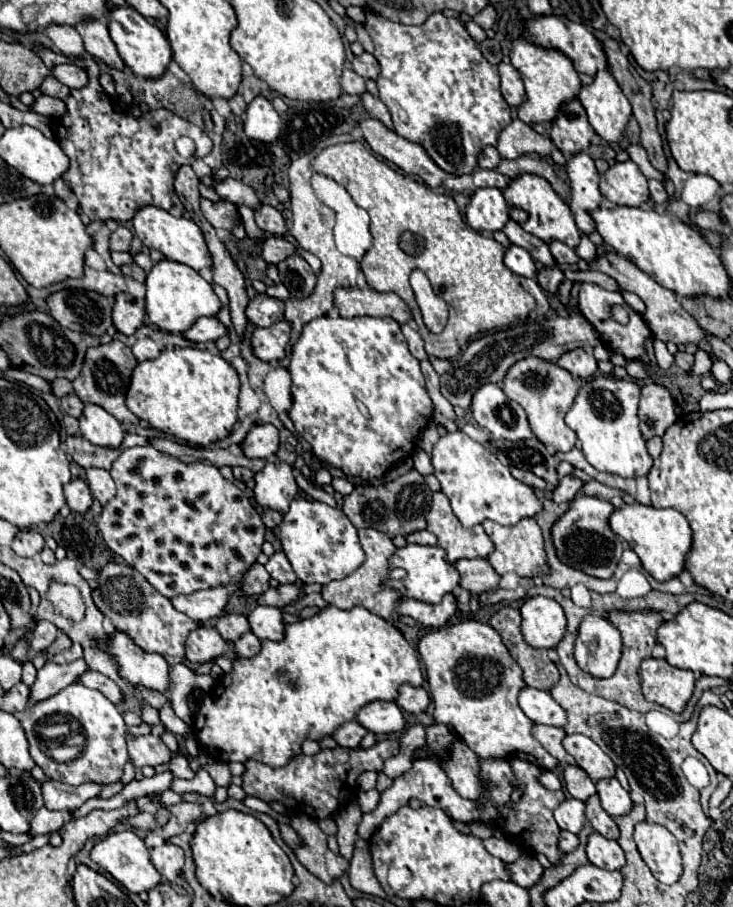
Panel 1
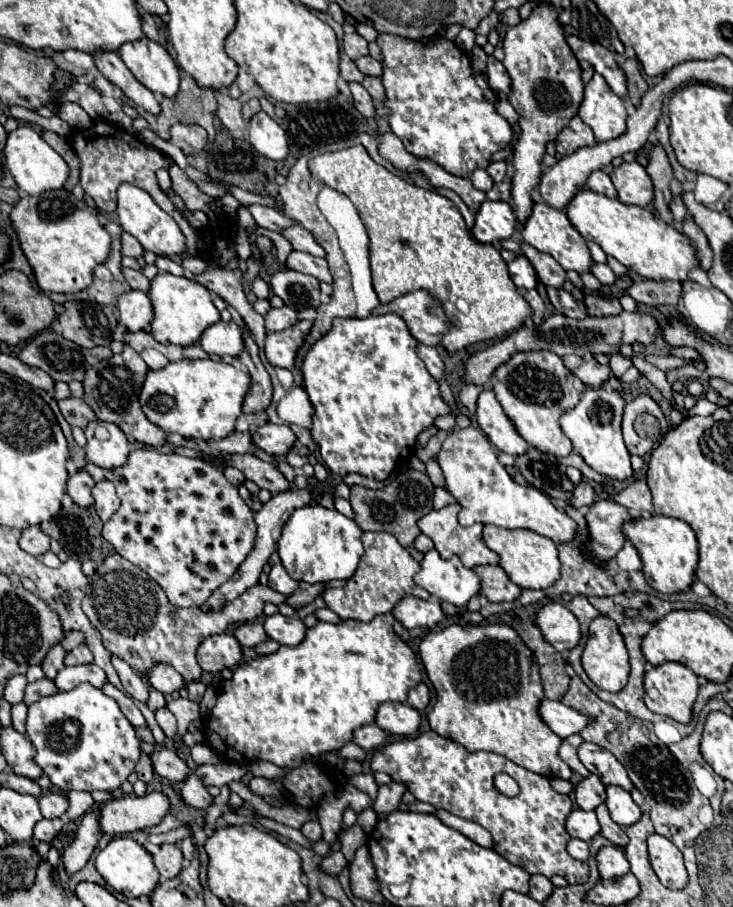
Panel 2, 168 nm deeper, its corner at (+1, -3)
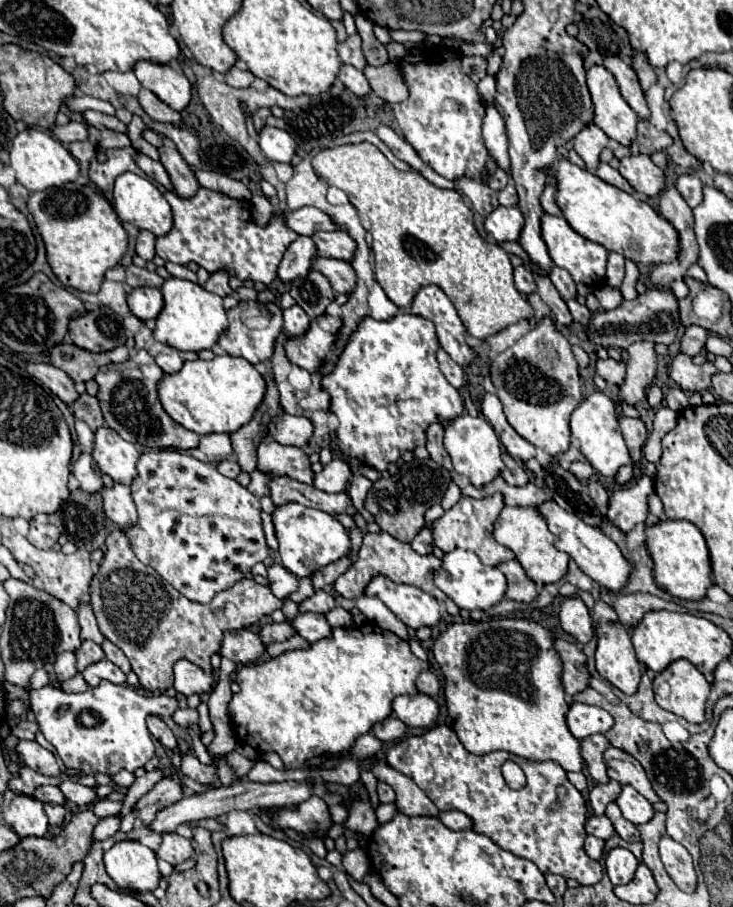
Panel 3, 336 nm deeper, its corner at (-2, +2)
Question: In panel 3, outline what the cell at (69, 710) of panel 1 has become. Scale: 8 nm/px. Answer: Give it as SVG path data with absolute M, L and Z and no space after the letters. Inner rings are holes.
M105 679L83 693L65 693L47 685L29 691L29 695L39 731L55 747L57 757L67 769L77 769L85 775L115 775L123 767L127 771L143 767L155 753L145 717L149 713L157 715L157 711L169 711L171 715L177 707L175 697L141 695L127 685L115 685Z

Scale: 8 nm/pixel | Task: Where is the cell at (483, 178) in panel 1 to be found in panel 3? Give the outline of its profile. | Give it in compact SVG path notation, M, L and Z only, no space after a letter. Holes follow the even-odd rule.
M509 181L507 187L499 191L499 203L501 205L517 205L517 191L515 191L513 181Z

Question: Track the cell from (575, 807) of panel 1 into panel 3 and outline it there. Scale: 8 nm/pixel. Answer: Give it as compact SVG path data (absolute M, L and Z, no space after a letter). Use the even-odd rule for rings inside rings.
M591 815L591 817L587 817L587 821L585 821L585 831L587 831L589 835L599 837L599 839L609 839L609 837L615 833L611 821L609 821L605 815Z

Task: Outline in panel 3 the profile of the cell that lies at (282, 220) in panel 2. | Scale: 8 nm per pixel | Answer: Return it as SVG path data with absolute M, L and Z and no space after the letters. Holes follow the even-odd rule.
M301 207L297 211L285 213L285 223L299 235L313 235L315 231L335 231L337 227L315 207Z

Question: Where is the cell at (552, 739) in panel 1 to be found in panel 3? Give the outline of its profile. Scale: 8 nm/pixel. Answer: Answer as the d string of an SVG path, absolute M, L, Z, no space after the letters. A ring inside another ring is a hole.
M597 733L597 735L589 735L585 739L581 739L581 757L589 769L589 775L599 781L599 783L607 783L607 769L603 763L603 751L609 747L605 735Z

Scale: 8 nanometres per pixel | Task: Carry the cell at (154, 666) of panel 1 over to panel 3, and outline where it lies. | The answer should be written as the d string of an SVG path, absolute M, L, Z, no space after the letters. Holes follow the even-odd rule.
M177 661L173 665L173 687L175 691L183 693L183 695L193 695L193 693L207 693L211 691L211 683L213 683L213 675L203 673L199 667L195 667L191 661Z

